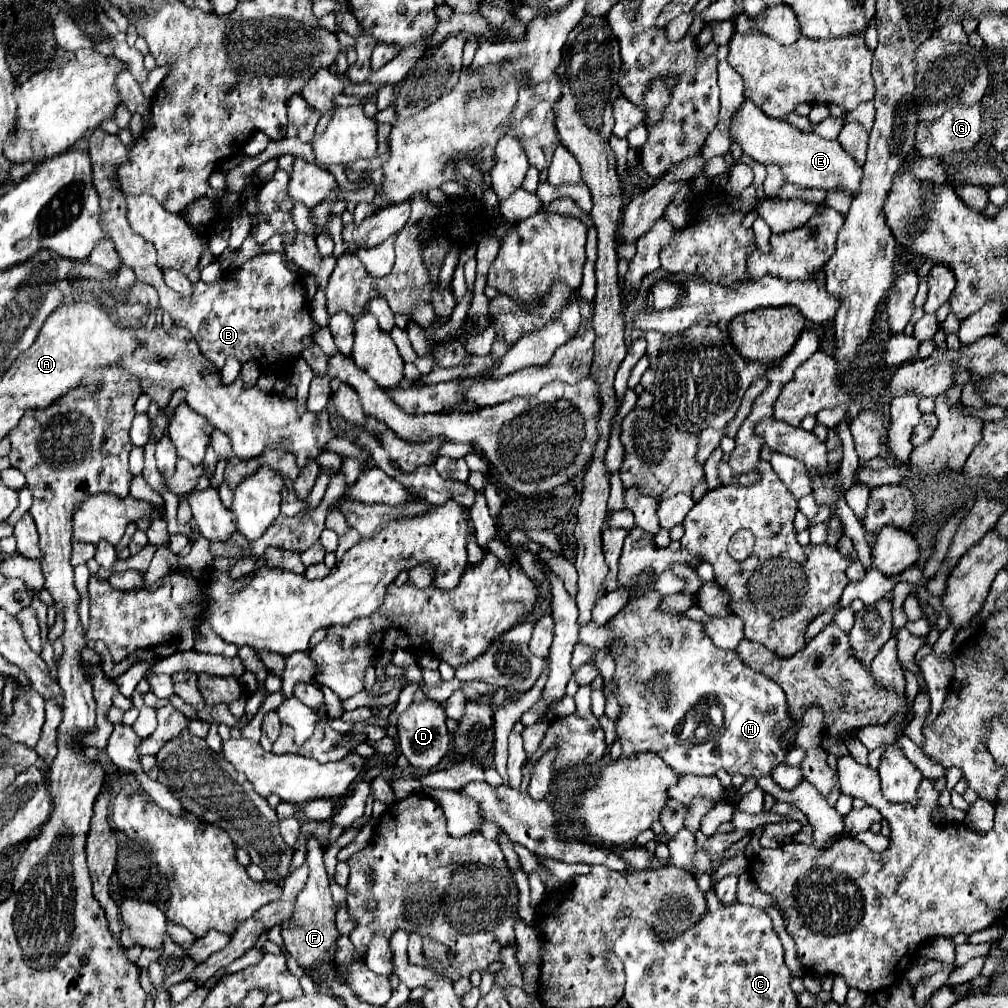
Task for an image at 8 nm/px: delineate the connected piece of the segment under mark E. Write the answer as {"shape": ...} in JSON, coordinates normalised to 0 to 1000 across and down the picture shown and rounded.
{"shape":[[[740,99],[734,109],[730,109],[724,133],[730,135],[738,153],[746,155],[754,163],[772,163],[780,175],[780,181],[790,183],[794,187],[817,187],[817,188],[843,188],[851,190],[855,181],[855,167],[847,163],[845,155],[835,149],[831,139],[819,139],[812,133],[800,133],[792,127],[784,125],[778,119],[770,119],[760,115],[754,107],[750,107],[744,99]]]}

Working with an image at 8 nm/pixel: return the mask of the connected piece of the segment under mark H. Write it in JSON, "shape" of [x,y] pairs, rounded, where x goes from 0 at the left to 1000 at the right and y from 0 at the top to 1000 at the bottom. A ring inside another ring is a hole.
{"shape":[[[643,585],[639,591],[627,591],[601,621],[609,627],[609,639],[617,639],[611,651],[611,667],[599,687],[609,688],[617,702],[611,714],[611,732],[621,752],[651,746],[673,768],[706,770],[718,762],[726,770],[738,768],[748,772],[764,770],[766,762],[778,756],[782,742],[774,736],[790,722],[788,712],[782,708],[778,685],[768,675],[742,663],[730,647],[710,643],[704,631],[698,629],[696,617],[657,607],[657,591]],[[683,716],[688,718],[687,724],[681,724]]]}

